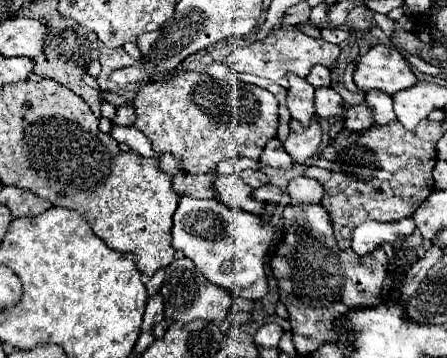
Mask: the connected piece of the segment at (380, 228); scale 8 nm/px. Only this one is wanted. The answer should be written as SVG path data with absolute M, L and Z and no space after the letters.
M403 218L399 222L363 222L352 234L351 248L359 256L371 254L383 244L397 244L397 238L415 232L413 218Z

